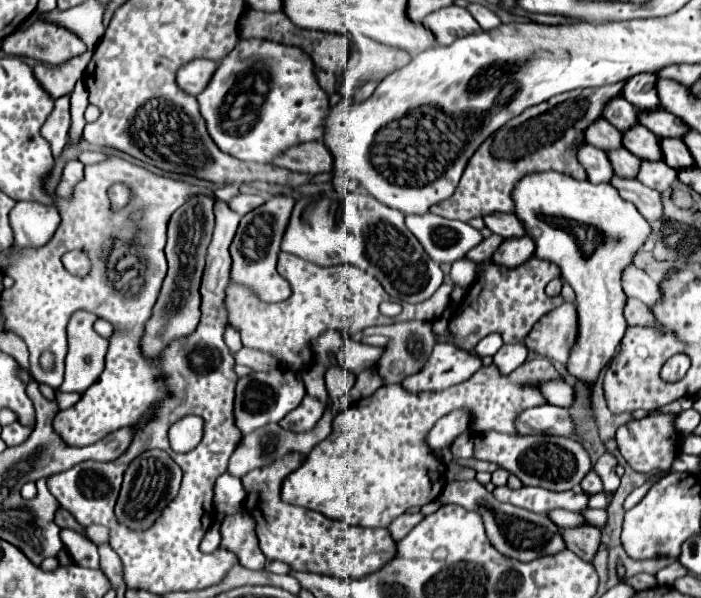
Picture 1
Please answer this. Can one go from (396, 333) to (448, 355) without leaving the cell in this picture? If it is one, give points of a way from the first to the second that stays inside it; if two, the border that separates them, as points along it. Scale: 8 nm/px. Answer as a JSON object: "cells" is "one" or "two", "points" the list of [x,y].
{"cells":"two","points":[[400,385],[408,376],[419,372],[424,367],[438,339]]}

